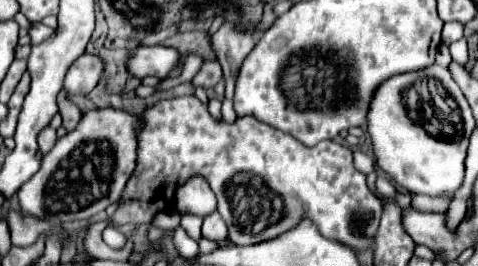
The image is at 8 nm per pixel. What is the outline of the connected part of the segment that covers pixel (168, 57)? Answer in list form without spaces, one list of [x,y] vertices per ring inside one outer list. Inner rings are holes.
[[[137,46],[129,58],[129,70],[137,78],[157,76],[167,78],[181,62],[181,54],[175,48],[165,46]]]

